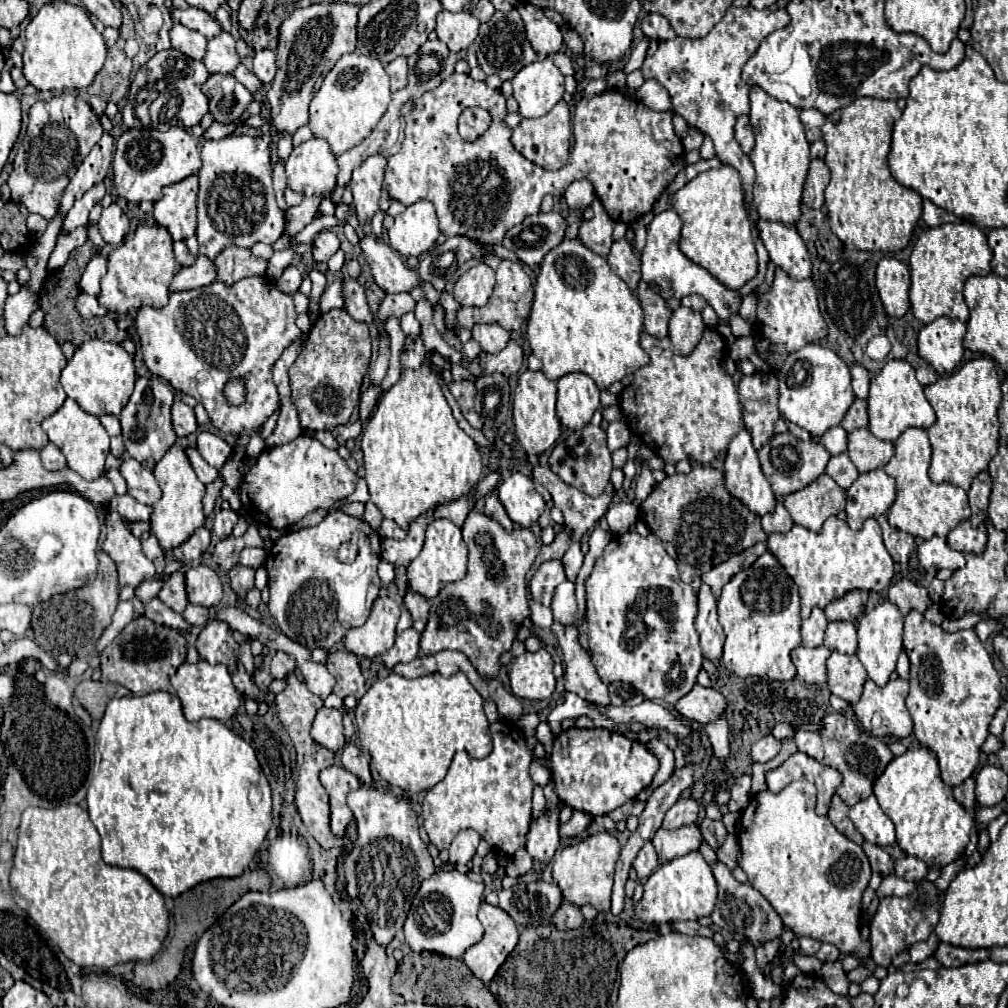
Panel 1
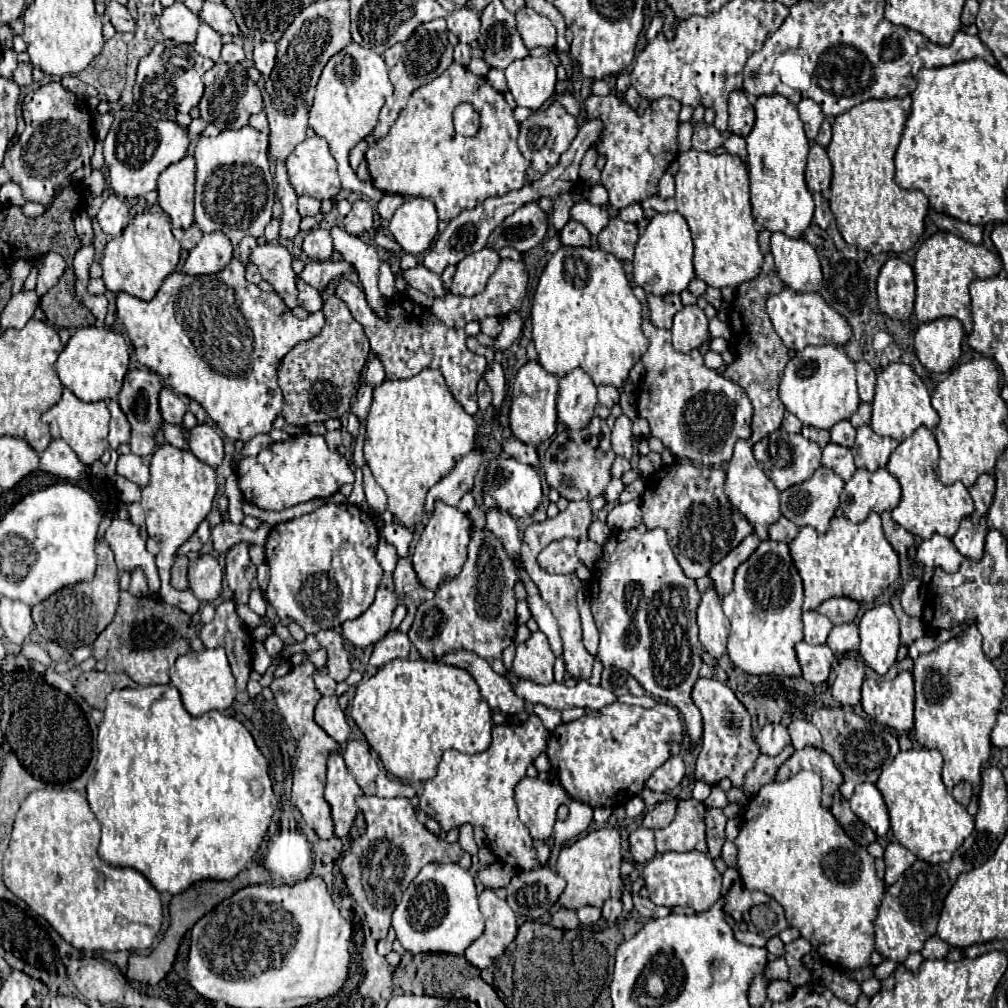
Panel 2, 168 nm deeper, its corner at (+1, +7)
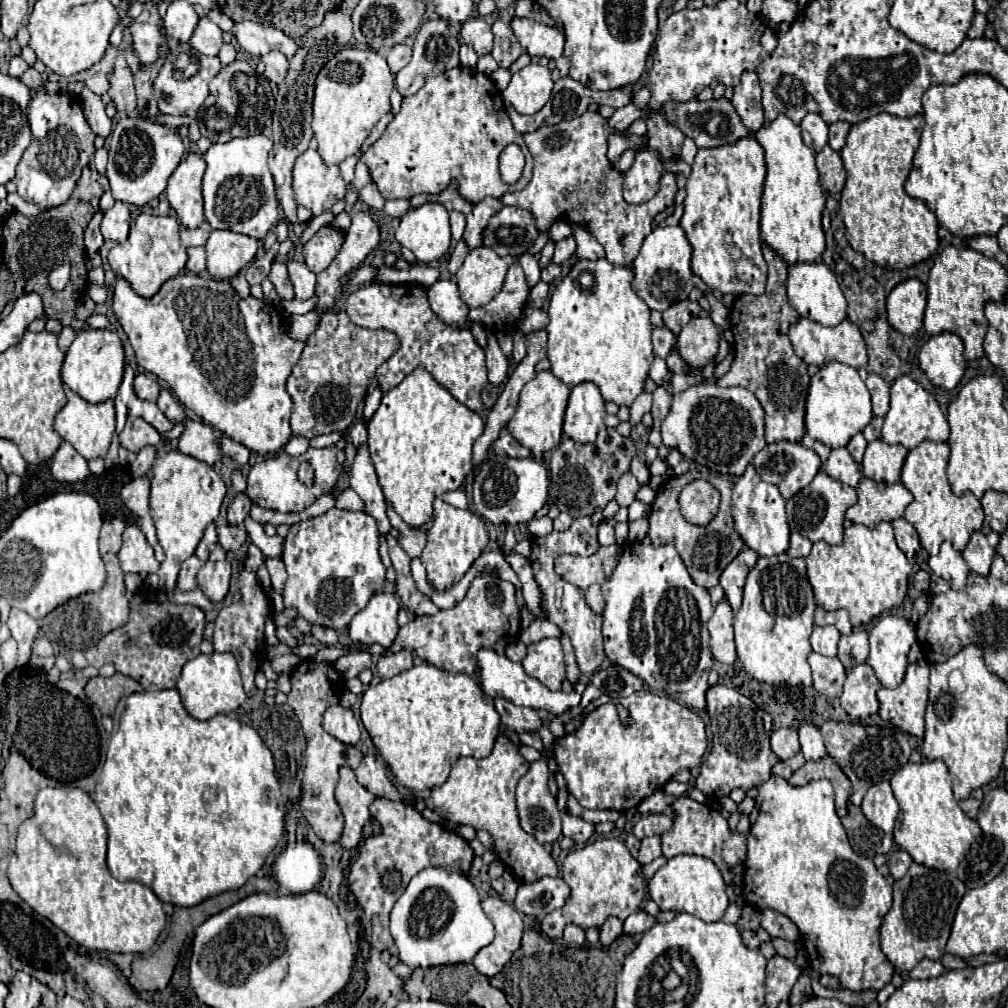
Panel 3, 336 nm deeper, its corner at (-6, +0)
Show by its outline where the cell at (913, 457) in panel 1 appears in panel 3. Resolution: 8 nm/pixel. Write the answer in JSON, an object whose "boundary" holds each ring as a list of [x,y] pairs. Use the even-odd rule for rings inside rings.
{"boundary":[[[927,439],[909,451],[901,471],[901,483],[915,497],[913,503],[905,509],[905,519],[917,529],[919,541],[929,555],[937,555],[939,545],[943,541],[951,541],[951,545],[957,551],[963,551],[971,533],[981,529],[983,525],[983,509],[979,499],[973,493],[965,493],[961,497],[951,493],[945,477],[947,461],[949,461],[949,445]]]}

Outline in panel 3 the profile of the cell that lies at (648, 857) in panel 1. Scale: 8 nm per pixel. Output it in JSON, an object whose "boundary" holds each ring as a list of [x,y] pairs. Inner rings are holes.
{"boundary":[[[657,835],[655,837],[645,837],[641,841],[641,849],[639,849],[637,861],[641,865],[645,865],[645,863],[651,863],[657,857],[661,857],[661,837],[657,837]]]}

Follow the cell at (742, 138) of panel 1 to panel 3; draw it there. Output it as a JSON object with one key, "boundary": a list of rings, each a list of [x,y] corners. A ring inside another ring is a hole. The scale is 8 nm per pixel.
{"boundary":[[[745,73],[741,77],[741,83],[735,87],[733,99],[731,99],[737,115],[741,117],[743,125],[747,127],[749,133],[759,131],[763,125],[763,107],[761,107],[761,87],[757,73]]]}

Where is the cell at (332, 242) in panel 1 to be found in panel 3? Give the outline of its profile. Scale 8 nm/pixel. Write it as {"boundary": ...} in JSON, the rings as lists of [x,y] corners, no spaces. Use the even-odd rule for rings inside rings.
{"boundary":[[[333,227],[319,229],[313,235],[313,239],[303,245],[303,255],[305,255],[307,267],[315,273],[325,271],[333,263],[341,245],[343,245],[343,233],[335,231]]]}

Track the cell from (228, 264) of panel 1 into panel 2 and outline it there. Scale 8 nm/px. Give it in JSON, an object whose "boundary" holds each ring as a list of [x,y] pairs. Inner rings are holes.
{"boundary":[[[282,244],[256,246],[250,254],[250,262],[258,266],[262,278],[272,284],[274,292],[286,302],[288,308],[298,306],[296,276],[292,270],[292,256]]]}

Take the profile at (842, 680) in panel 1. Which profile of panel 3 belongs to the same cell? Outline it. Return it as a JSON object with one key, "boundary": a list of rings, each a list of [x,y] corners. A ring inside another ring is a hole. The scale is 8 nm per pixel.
{"boundary":[[[857,665],[849,671],[847,681],[843,685],[843,693],[839,697],[841,707],[851,715],[851,719],[867,719],[877,713],[879,703],[875,691],[879,689],[879,681],[873,669],[865,665]]]}

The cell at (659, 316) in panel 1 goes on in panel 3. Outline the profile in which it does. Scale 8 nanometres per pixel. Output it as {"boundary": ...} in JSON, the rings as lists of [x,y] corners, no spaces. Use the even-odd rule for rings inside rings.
{"boundary":[[[689,299],[679,301],[679,303],[673,303],[667,311],[663,311],[663,323],[665,323],[667,329],[671,329],[675,335],[679,335],[683,325],[687,325],[701,311],[702,309],[697,301]]]}

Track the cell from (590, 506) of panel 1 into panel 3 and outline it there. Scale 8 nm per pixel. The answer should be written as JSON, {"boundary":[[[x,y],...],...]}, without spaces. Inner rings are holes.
{"boundary":[[[507,429],[501,431],[501,437],[493,443],[493,449],[501,457],[515,457],[515,459],[529,459],[531,457],[531,451],[521,447],[517,443],[517,439]]]}

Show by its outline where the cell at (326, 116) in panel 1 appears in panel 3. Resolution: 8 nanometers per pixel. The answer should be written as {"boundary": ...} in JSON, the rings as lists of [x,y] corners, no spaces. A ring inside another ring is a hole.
{"boundary":[[[343,49],[319,71],[313,99],[313,131],[319,141],[319,155],[327,165],[337,165],[361,149],[375,123],[391,111],[391,91],[393,73],[385,57],[369,49]]]}

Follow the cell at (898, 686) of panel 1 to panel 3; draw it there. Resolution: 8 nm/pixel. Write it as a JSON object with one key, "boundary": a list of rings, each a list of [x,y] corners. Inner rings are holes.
{"boundary":[[[913,663],[907,667],[905,679],[899,687],[877,691],[879,715],[883,721],[903,729],[909,735],[923,737],[923,715],[927,707],[927,679],[929,669]]]}

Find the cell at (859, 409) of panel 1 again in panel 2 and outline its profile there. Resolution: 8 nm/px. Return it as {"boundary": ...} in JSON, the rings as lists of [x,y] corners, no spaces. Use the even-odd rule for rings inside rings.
{"boundary":[[[862,402],[860,408],[854,412],[854,416],[850,418],[850,424],[854,428],[858,428],[858,426],[864,426],[864,424],[870,424],[870,418],[872,418],[872,406]]]}

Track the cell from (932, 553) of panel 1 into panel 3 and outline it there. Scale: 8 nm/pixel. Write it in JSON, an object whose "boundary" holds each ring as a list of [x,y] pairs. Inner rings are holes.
{"boundary":[[[943,543],[939,555],[929,559],[929,567],[937,577],[943,577],[953,589],[963,589],[967,575],[969,575],[969,567],[963,559],[963,555],[959,551],[955,551],[951,547],[951,543]]]}

